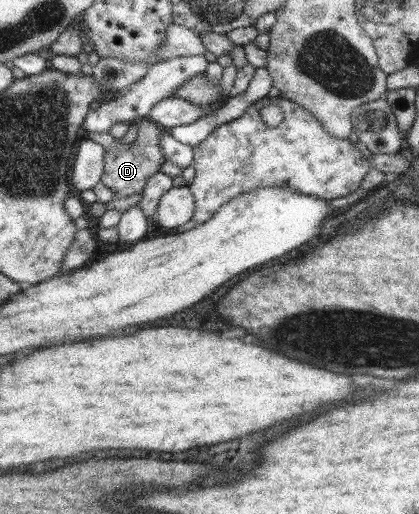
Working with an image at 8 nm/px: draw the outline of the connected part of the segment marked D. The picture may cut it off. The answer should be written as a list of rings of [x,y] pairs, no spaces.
[[[144,118],[138,121],[138,136],[131,149],[112,148],[107,151],[107,169],[103,177],[103,184],[118,193],[116,199],[126,197],[126,195],[136,195],[136,193],[142,194],[149,179],[158,171],[160,163],[165,160],[162,159],[162,153],[156,145],[158,135],[162,134],[162,128],[164,127],[152,123],[149,118]]]

